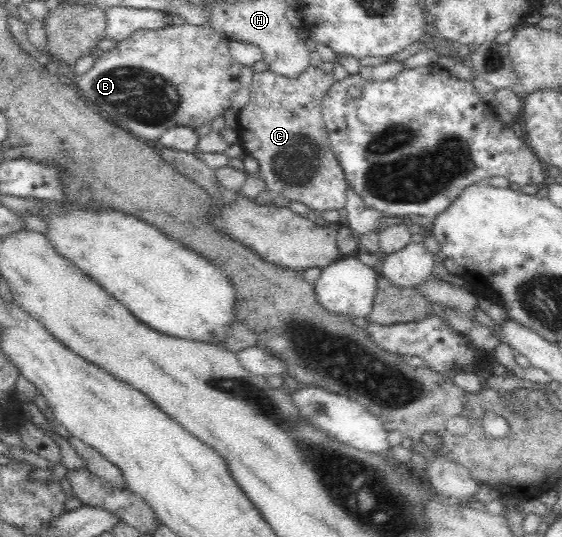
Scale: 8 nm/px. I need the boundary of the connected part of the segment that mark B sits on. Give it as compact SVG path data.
M188 22L183 25L168 25L158 30L140 29L132 32L124 40L117 41L115 47L102 52L100 56L94 57L93 65L85 73L76 75L73 85L83 98L95 106L104 118L114 122L117 126L132 133L140 140L156 140L159 139L164 131L172 127L190 127L191 129L198 128L203 124L209 124L217 116L223 116L225 111L230 109L235 92L240 88L240 68L241 64L233 59L228 46L227 40L220 36L212 27L200 27Z

